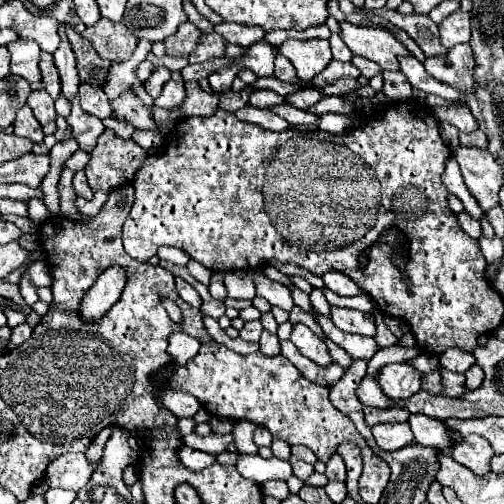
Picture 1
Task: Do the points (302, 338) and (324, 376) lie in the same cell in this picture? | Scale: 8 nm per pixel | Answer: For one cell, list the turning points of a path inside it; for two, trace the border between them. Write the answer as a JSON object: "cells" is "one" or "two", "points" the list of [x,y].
{"cells":"two","points":[[290,340],[305,357],[317,363],[317,365],[327,366],[332,362]]}

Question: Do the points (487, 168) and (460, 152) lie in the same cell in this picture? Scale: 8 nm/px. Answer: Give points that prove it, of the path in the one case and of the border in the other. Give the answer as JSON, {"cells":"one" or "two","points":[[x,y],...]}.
{"cells":"one","points":[[473,165]]}

